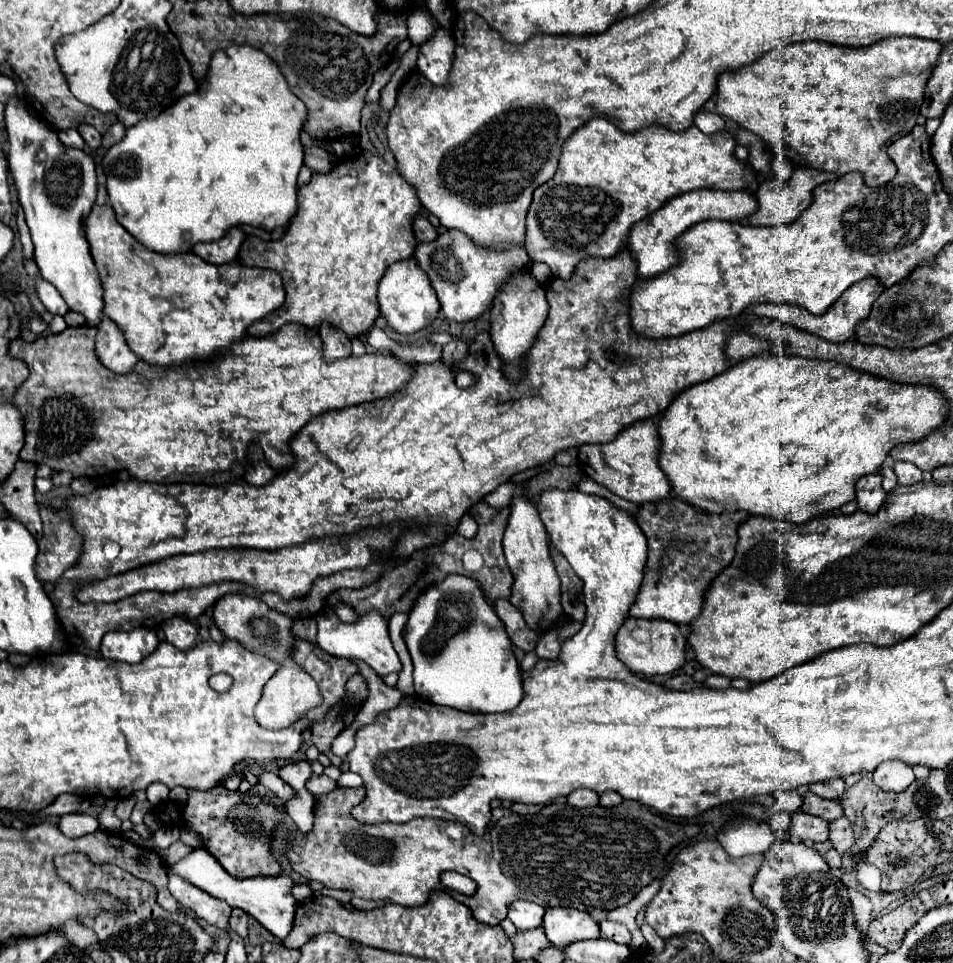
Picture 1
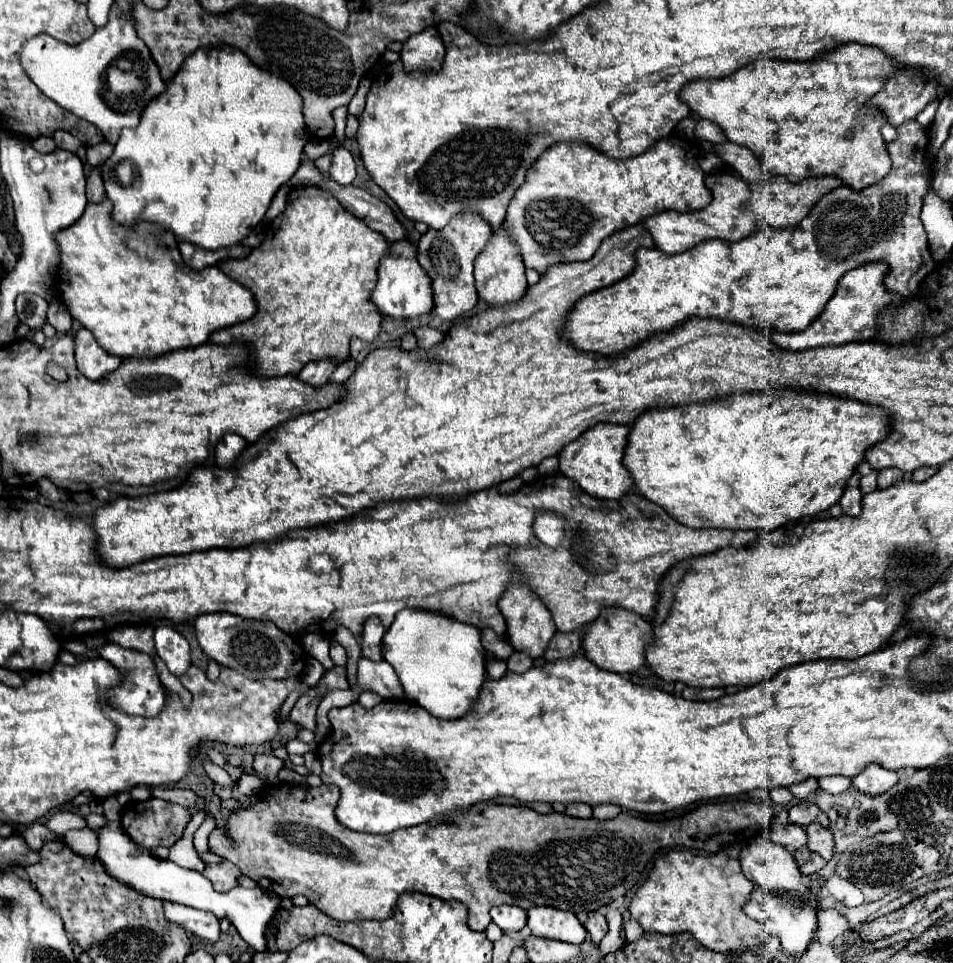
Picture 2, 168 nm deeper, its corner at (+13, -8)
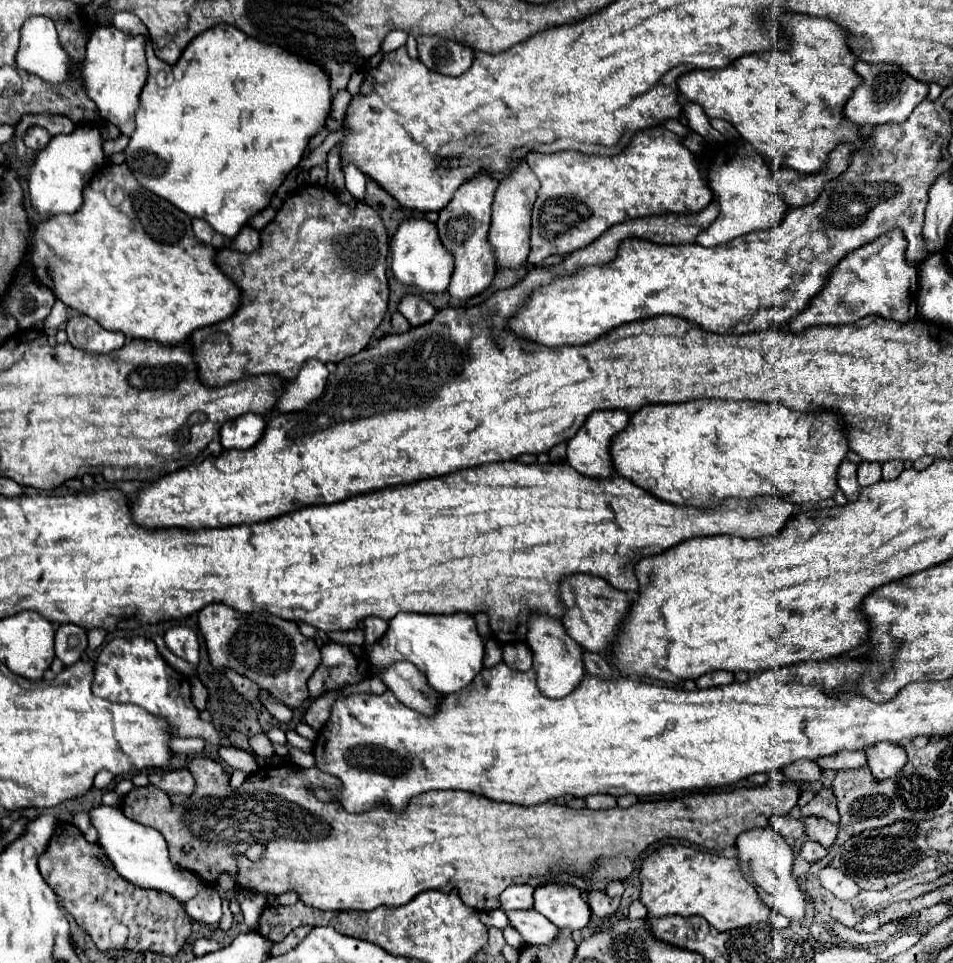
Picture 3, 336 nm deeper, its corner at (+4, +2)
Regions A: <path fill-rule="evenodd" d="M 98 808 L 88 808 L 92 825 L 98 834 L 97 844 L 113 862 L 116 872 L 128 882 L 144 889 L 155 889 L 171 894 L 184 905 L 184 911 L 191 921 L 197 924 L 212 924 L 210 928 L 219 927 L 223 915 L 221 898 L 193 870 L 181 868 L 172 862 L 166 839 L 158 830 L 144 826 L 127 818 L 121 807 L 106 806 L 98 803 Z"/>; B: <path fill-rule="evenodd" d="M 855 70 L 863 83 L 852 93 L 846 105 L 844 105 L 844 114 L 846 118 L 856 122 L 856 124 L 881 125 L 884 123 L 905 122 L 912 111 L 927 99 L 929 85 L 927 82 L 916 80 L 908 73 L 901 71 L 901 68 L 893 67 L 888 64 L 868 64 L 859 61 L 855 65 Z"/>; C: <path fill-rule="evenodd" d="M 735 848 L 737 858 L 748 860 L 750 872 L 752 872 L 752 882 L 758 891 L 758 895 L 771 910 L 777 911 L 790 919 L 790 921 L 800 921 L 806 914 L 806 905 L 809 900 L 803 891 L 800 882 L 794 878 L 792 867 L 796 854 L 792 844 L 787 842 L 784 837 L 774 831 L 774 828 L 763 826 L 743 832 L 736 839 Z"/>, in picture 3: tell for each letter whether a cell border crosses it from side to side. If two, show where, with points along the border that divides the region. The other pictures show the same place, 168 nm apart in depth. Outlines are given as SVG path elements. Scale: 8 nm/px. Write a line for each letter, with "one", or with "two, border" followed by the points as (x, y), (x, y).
A: two, border (210, 887), (200, 891), (183, 903)
B: one
C: one

